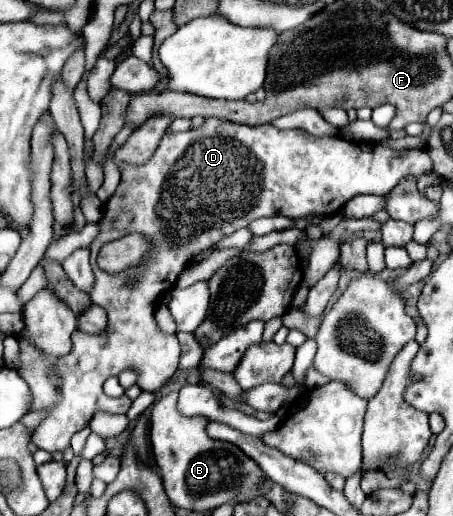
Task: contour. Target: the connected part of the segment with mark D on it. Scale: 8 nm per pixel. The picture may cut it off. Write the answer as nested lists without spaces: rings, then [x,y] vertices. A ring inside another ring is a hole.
[[[206,117],[198,129],[176,135],[166,133],[146,165],[124,169],[116,193],[104,205],[102,233],[90,245],[90,263],[96,277],[90,297],[106,309],[106,329],[100,335],[76,329],[72,333],[74,347],[64,357],[36,351],[26,329],[18,337],[18,375],[30,387],[30,409],[46,409],[46,417],[38,425],[38,431],[34,431],[32,443],[50,453],[64,451],[72,435],[86,427],[96,411],[126,413],[132,401],[125,394],[116,399],[108,397],[102,385],[108,377],[128,367],[138,371],[138,387],[142,391],[160,389],[176,373],[180,343],[176,335],[168,335],[158,327],[154,313],[162,295],[176,285],[178,275],[190,263],[192,253],[208,249],[222,235],[232,235],[260,217],[286,215],[298,219],[306,215],[334,215],[352,195],[384,197],[402,177],[420,177],[424,171],[432,171],[432,161],[424,149],[394,151],[370,143],[350,143],[340,137],[318,139],[300,129],[278,131],[270,123],[248,127]],[[120,211],[132,211],[134,215],[124,231],[114,227]],[[132,231],[154,241],[152,259],[118,275],[100,271],[96,265],[100,247]],[[52,369],[62,377],[60,391],[48,381]]]

